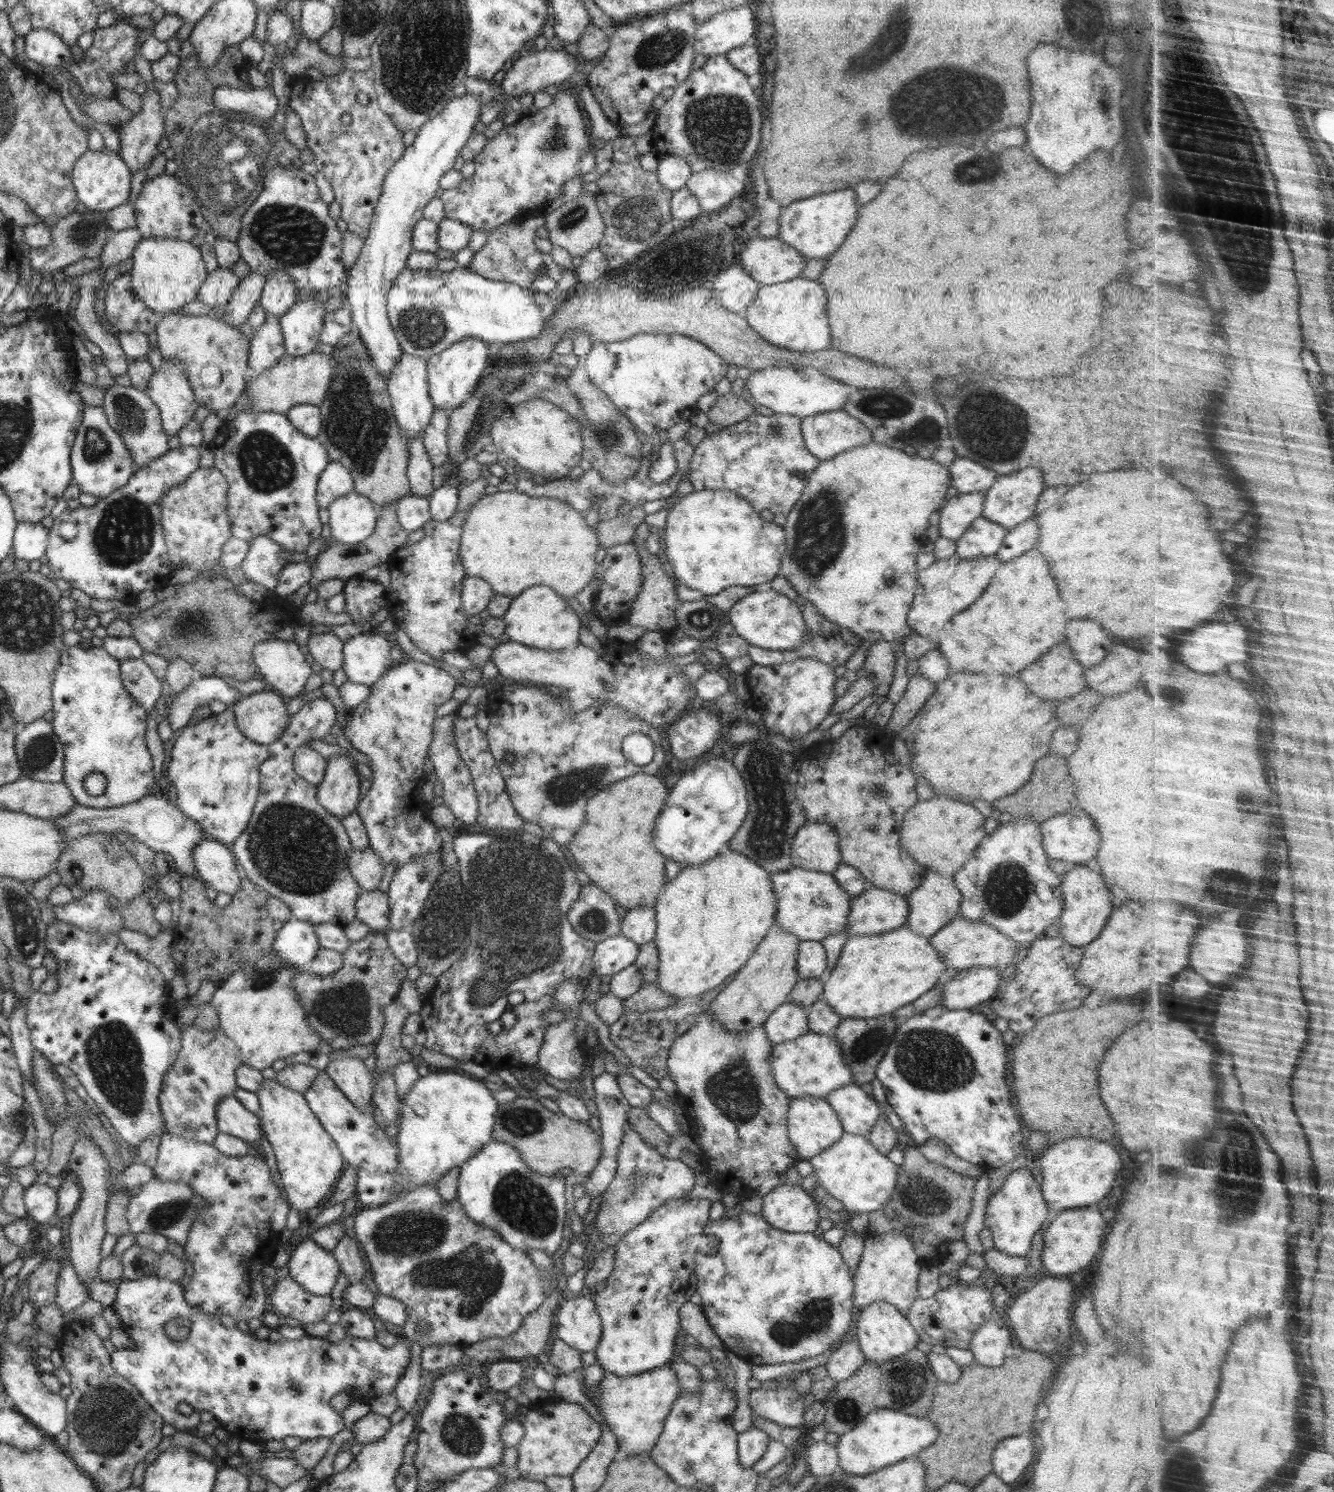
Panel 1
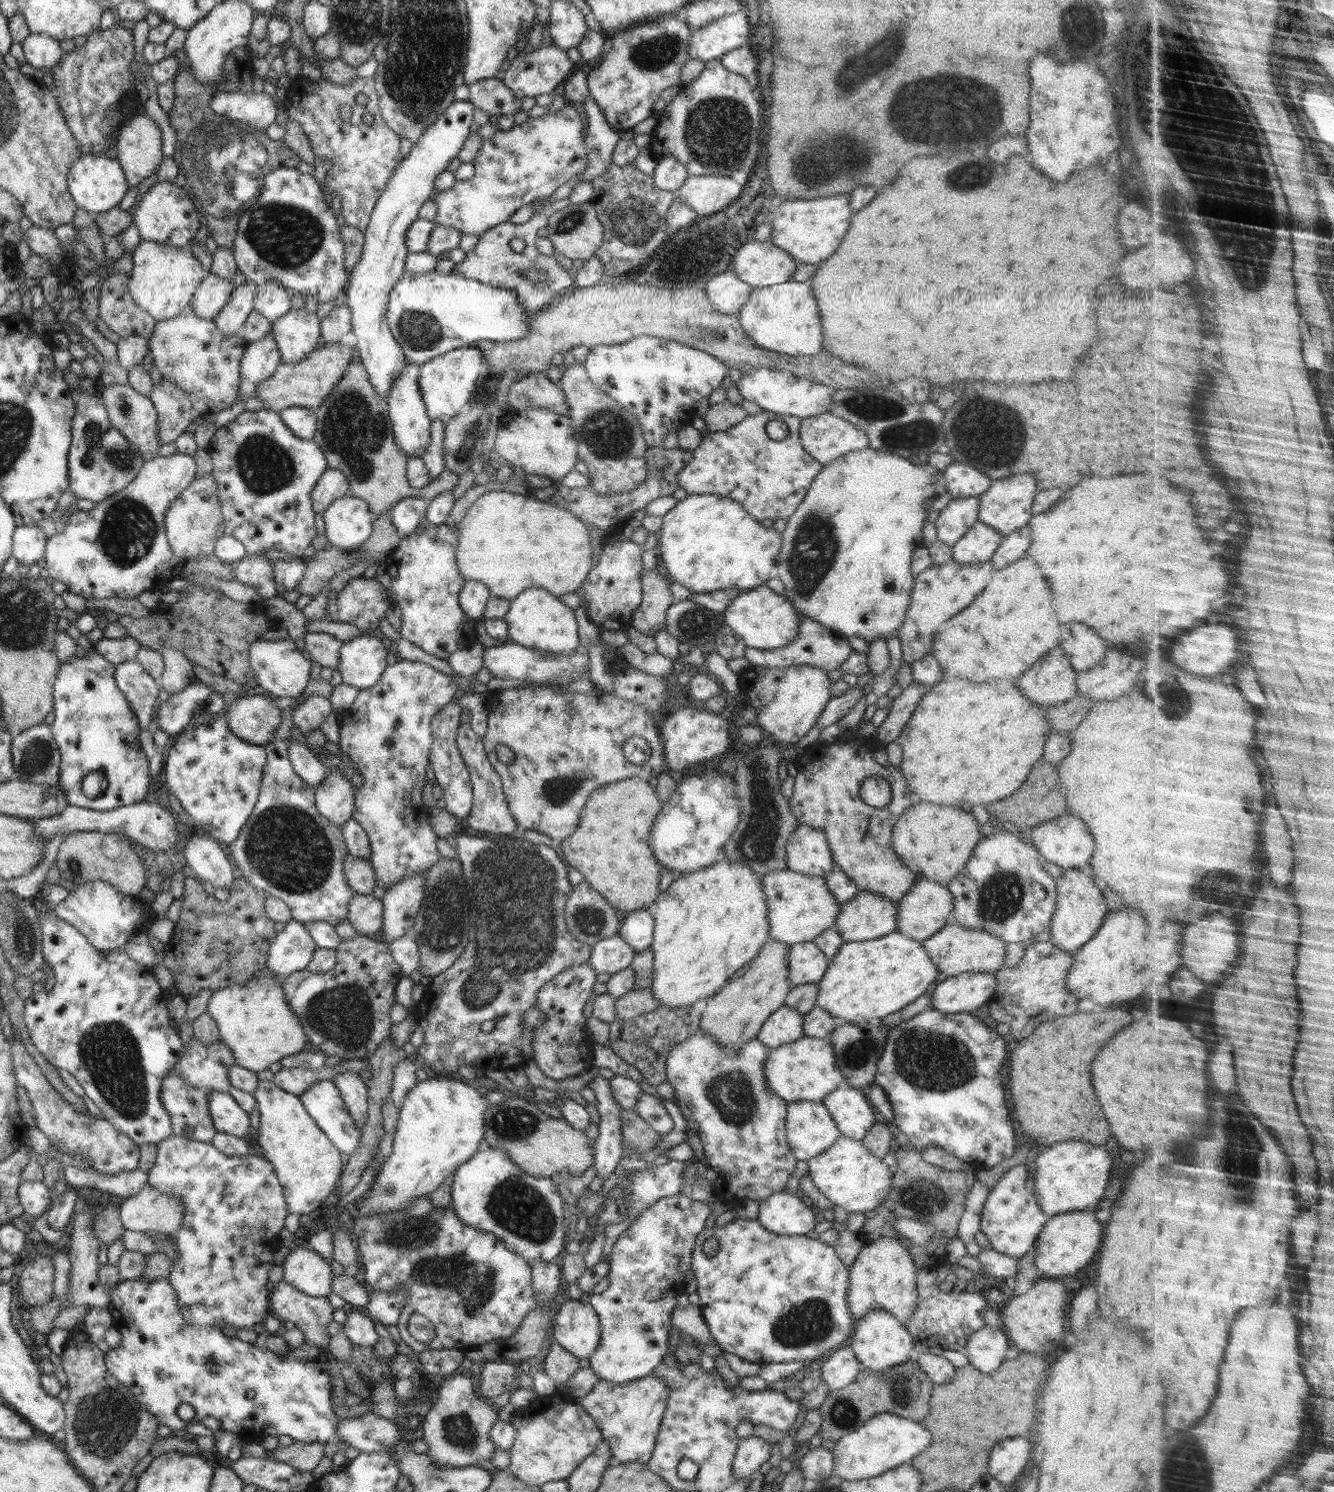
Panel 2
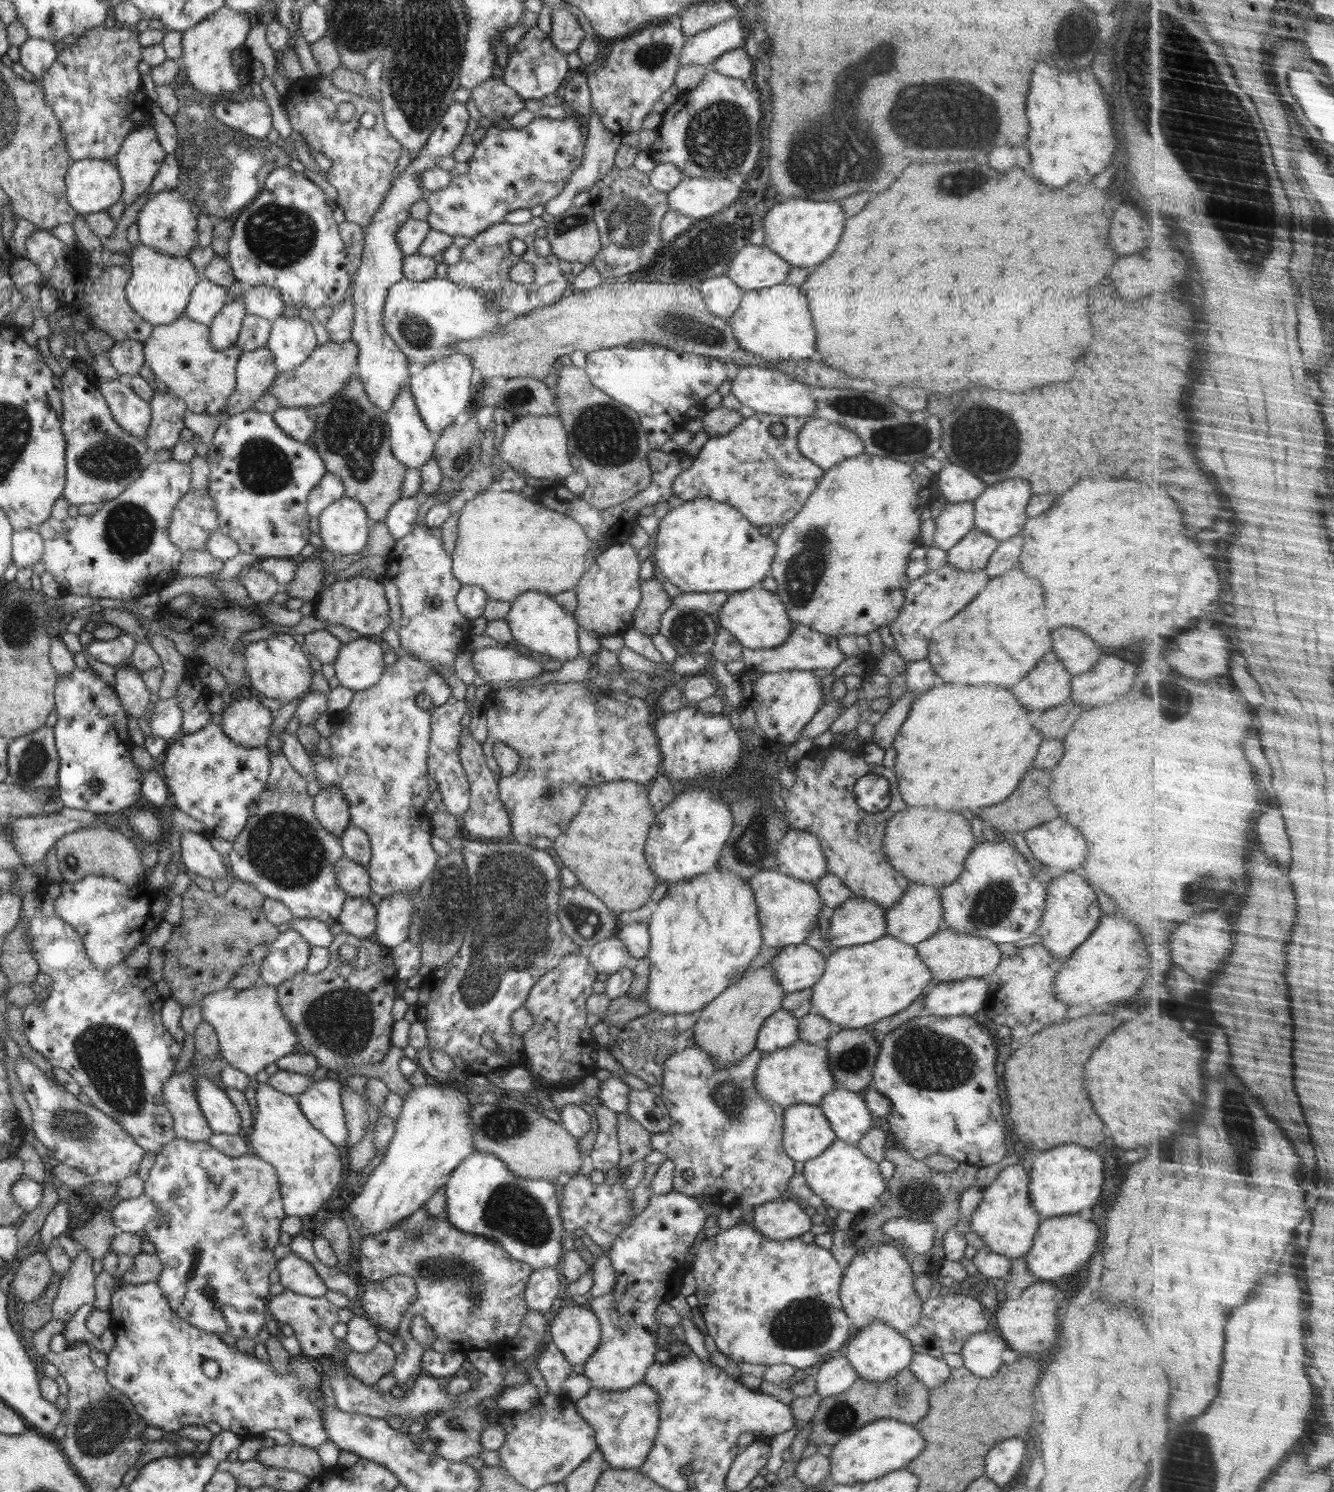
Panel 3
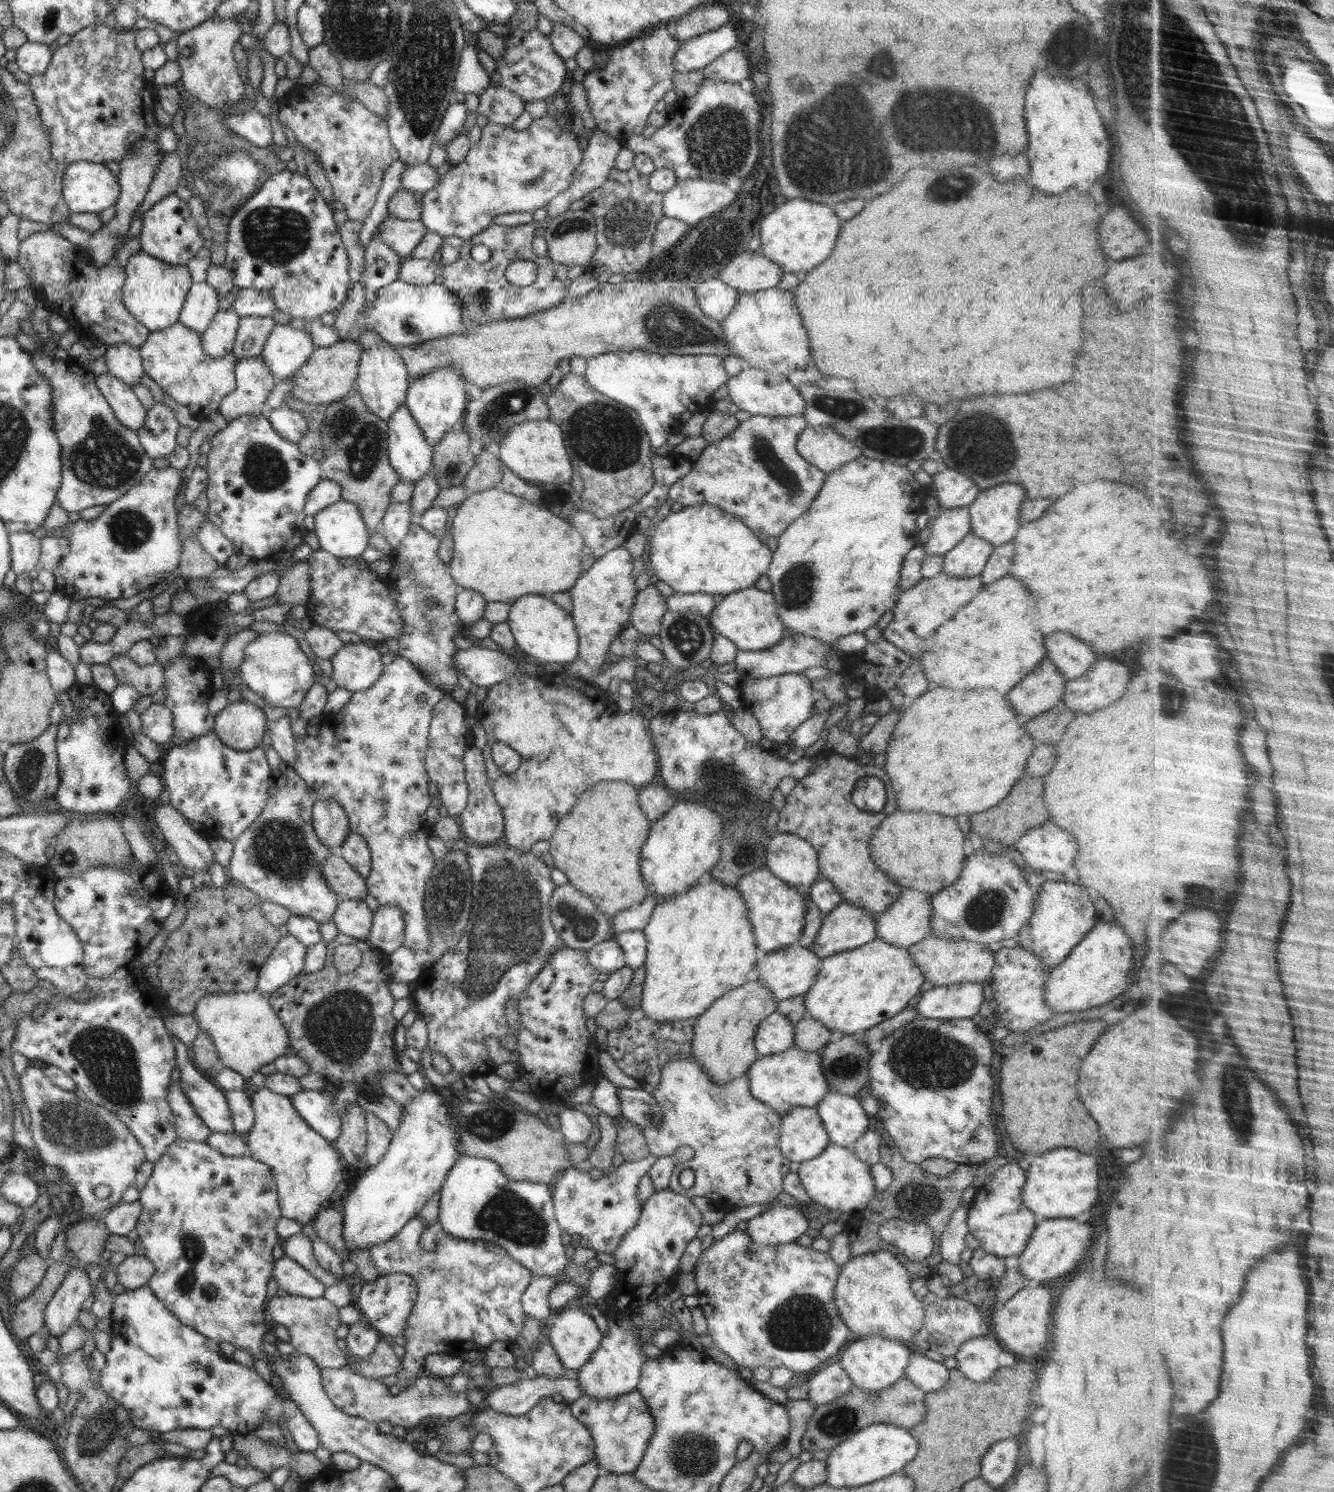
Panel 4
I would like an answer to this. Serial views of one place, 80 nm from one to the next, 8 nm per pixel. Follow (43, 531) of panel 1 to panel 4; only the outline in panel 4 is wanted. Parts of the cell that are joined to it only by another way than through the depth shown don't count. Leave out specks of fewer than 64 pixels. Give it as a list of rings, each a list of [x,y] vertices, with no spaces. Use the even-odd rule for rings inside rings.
[[[31,532],[12,533],[9,536],[11,546],[11,569],[15,574],[30,572],[40,565],[41,542]]]

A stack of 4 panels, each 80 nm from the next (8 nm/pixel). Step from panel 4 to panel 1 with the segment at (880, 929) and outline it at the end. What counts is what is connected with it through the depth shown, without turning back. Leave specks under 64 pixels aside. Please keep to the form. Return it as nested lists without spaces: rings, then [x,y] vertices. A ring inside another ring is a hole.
[[[927,871],[920,884],[908,895],[907,899],[910,914],[908,914],[906,925],[920,936],[931,937],[957,917],[961,909],[962,895],[956,888],[952,876]]]

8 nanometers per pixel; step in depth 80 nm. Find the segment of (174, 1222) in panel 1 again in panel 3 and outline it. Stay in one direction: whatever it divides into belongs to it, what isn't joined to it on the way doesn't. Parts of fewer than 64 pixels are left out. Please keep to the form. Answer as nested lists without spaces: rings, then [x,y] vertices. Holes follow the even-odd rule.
[[[147,1194],[128,1200],[117,1200],[112,1206],[111,1217],[121,1232],[141,1233],[147,1222],[165,1221],[157,1204]]]

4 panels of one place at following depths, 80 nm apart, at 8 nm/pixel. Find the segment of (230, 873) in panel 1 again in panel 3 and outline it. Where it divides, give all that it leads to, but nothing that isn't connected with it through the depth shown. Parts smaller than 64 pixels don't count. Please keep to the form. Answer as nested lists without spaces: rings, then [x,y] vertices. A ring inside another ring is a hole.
[[[182,830],[180,832],[180,857],[182,869],[209,879],[224,878],[231,880],[228,861],[212,848],[206,834]]]

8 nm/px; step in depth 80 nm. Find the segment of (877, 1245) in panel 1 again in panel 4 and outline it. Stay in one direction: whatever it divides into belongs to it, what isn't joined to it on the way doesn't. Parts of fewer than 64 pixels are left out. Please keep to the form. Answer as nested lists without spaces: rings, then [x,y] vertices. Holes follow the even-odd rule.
[[[892,1249],[858,1255],[842,1266],[834,1292],[835,1307],[846,1327],[859,1339],[878,1334],[908,1344],[924,1327],[925,1309],[912,1292],[911,1282]]]

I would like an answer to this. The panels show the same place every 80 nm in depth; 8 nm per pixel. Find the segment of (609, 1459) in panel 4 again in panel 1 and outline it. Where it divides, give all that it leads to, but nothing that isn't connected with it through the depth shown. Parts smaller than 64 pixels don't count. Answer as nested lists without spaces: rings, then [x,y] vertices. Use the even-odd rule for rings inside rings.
[[[664,1364],[648,1372],[626,1376],[606,1372],[597,1387],[598,1398],[592,1398],[592,1405],[600,1411],[605,1424],[616,1435],[620,1452],[627,1455],[650,1453],[681,1389],[678,1376],[670,1365]]]

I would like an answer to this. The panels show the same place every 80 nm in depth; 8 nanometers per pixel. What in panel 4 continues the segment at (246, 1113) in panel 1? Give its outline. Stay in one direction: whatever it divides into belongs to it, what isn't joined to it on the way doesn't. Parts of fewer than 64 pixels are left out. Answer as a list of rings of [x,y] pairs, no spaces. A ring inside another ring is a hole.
[[[170,1034],[175,1046],[176,1067],[180,1070],[179,1085],[196,1114],[214,1133],[232,1133],[233,1124],[223,1089],[216,1087],[192,1066],[190,1047]]]

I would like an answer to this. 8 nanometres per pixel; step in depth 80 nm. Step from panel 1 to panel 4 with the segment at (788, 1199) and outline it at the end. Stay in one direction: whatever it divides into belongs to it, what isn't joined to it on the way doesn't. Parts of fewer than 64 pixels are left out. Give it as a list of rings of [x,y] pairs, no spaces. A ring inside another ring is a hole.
[[[775,1203],[764,1212],[747,1220],[745,1231],[756,1244],[776,1246],[795,1242],[808,1230],[810,1217],[798,1207]]]

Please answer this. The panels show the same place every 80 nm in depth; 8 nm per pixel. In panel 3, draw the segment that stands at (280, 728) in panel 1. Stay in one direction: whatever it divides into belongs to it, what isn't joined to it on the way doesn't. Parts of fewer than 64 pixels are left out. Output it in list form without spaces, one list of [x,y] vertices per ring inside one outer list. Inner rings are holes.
[[[252,697],[226,704],[223,713],[216,718],[224,734],[232,742],[246,747],[261,747],[267,746],[266,744],[269,742],[270,726],[272,726],[274,716],[275,713],[264,707],[258,699]]]

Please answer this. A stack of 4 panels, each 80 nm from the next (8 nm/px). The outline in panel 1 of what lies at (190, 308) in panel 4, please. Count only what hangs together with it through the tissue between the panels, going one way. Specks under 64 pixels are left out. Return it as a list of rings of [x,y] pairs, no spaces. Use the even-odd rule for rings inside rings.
[[[216,267],[207,274],[197,296],[208,307],[224,307],[241,280],[229,268]]]

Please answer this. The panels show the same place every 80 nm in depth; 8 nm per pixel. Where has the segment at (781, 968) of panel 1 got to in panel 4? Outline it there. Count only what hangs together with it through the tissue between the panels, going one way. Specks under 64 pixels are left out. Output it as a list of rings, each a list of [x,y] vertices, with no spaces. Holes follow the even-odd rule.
[[[759,980],[746,981],[740,988],[735,988],[715,1000],[704,1014],[697,1017],[691,1042],[691,1056],[694,1056],[694,1061],[717,1084],[732,1082],[735,1078],[747,1074],[747,1070],[759,1058],[754,1042],[757,1026],[761,1020],[776,1011],[777,1000],[772,996],[772,991]]]

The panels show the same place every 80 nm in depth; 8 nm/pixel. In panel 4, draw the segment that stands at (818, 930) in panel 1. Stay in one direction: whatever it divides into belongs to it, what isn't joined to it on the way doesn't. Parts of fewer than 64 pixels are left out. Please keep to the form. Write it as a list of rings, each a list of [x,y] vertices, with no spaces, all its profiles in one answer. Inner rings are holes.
[[[768,868],[758,869],[743,877],[735,885],[741,892],[748,911],[748,921],[752,925],[754,942],[760,950],[760,954],[770,953],[775,948],[794,944],[804,932],[804,920],[806,920],[806,906],[804,895],[777,876],[774,876]]]

